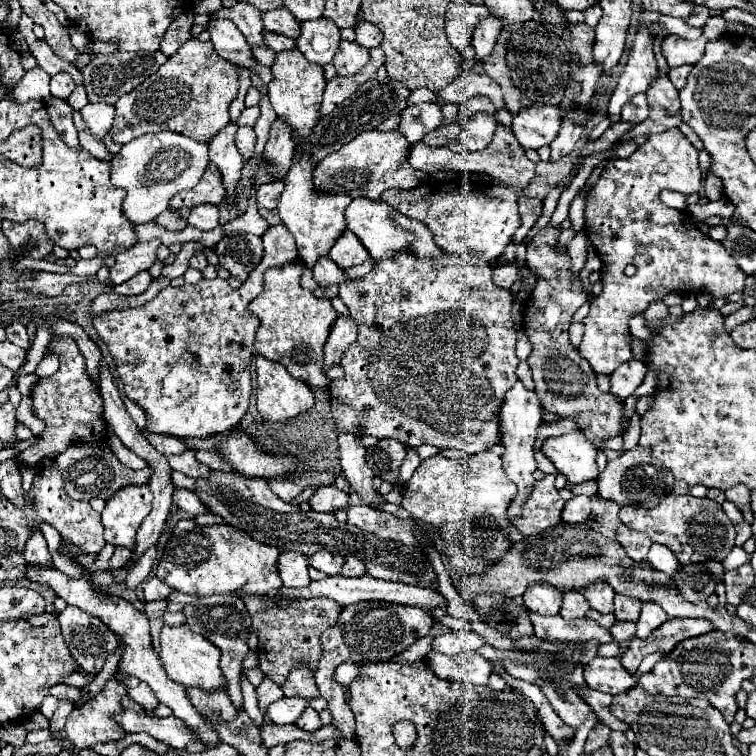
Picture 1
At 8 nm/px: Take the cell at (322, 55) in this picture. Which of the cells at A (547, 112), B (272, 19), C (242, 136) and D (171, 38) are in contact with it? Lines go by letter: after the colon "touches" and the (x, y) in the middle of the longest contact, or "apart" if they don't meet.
A: apart
B: touches (299, 30)
C: apart
D: apart

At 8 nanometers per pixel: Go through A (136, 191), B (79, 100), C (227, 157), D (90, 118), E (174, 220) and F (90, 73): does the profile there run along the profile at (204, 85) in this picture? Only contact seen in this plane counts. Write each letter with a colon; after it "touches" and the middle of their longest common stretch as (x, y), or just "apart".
A: touches (167, 130)
B: apart
C: touches (217, 132)
D: touches (112, 119)
E: apart
F: touches (142, 83)

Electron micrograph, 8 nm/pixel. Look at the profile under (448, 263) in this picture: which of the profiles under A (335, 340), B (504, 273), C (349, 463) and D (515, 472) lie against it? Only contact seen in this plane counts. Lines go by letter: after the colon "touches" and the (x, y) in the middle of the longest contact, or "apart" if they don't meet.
A: touches (356, 337)
B: touches (494, 282)
C: touches (350, 434)
D: touches (500, 411)

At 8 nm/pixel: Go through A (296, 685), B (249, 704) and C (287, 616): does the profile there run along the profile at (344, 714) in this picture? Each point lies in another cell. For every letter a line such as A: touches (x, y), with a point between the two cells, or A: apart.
A: touches (316, 684)
B: apart
C: touches (320, 640)

